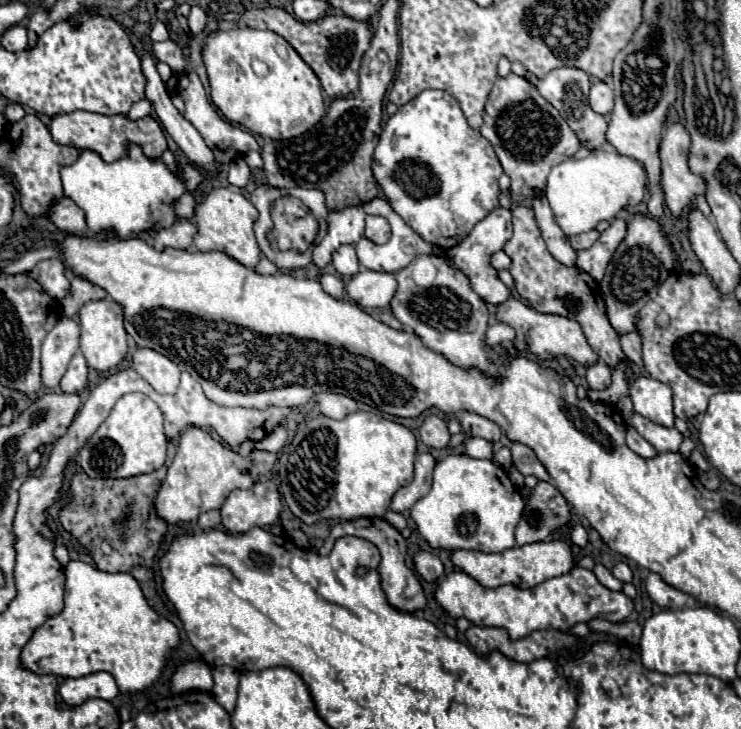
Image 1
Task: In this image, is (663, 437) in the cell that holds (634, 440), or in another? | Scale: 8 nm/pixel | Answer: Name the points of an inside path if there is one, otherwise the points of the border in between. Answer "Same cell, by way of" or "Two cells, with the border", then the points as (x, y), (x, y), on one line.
Two cells, with the border (628, 426), (634, 427), (644, 440), (652, 444), (657, 453)

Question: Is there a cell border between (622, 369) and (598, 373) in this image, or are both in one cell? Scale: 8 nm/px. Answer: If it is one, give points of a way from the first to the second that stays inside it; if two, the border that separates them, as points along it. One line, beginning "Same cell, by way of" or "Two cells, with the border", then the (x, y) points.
Two cells, with the border (589, 389), (593, 391), (602, 391), (606, 390), (606, 388), (609, 388), (612, 385), (613, 369)

